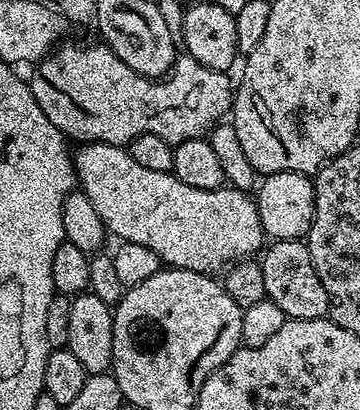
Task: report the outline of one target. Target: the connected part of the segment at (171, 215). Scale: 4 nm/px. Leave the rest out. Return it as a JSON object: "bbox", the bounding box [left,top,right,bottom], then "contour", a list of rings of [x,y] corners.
{"bbox":[73,143,264,273],"contour":[[[107,143],[81,144],[73,152],[73,157],[80,189],[88,201],[92,201],[96,213],[100,213],[100,221],[104,221],[107,232],[113,238],[115,235],[115,240],[152,249],[152,253],[156,253],[156,257],[160,257],[167,268],[183,267],[186,271],[218,273],[239,261],[257,256],[263,250],[264,232],[258,204],[245,191],[238,191],[229,185],[220,186],[215,191],[192,189],[192,185],[184,185],[184,181],[180,181],[173,173],[156,173],[132,161],[126,147]]]}

